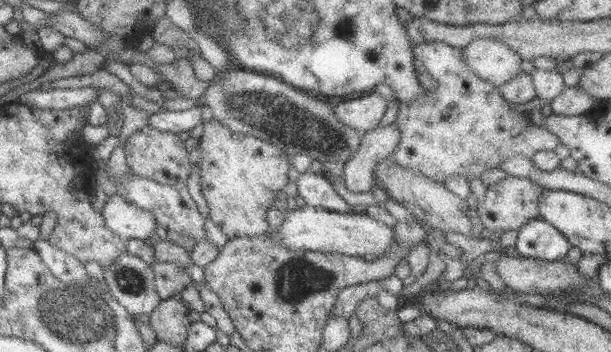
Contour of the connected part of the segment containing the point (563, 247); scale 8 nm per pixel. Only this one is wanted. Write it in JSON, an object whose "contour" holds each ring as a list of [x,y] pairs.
{"contour":[[[538,217],[517,229],[514,248],[526,258],[554,261],[563,260],[571,246],[554,226]]]}

